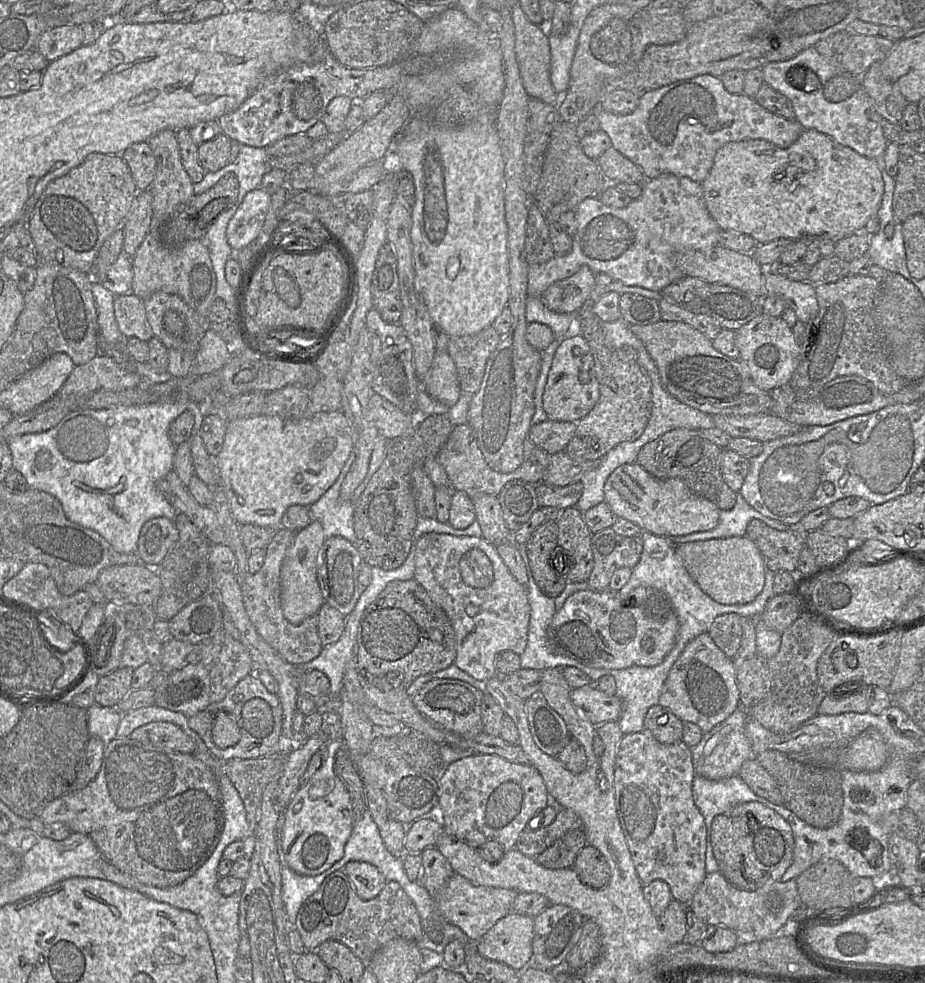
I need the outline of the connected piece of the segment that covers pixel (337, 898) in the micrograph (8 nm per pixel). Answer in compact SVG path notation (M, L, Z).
M345 867L329 875L303 902L294 928L300 933L306 951L316 951L323 942L337 940L348 946L366 965L385 943L395 938L419 942L423 935L416 906L398 882L387 881L375 898L363 900L357 895Z

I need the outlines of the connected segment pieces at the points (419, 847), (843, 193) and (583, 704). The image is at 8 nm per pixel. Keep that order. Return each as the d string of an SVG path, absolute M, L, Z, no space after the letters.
M432 817L420 818L406 826L405 853L421 853L429 846L435 846L438 837L445 831L441 821Z
M804 129L798 139L789 147L780 148L773 143L762 139L749 139L738 142L729 142L722 146L715 155L713 166L701 183L706 207L722 230L733 231L750 235L757 243L764 244L780 238L795 240L831 239L839 241L842 238L865 230L865 226L874 214L878 214L884 193L884 181L881 170L881 160L868 158L835 141L831 136L815 129Z
M594 684L571 689L570 699L586 719L596 724L618 721L622 712L621 700L600 691Z

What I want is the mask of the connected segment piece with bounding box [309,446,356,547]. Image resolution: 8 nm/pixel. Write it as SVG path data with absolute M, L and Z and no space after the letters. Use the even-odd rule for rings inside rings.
M354 446L346 460L350 466L347 464L346 467L342 467L337 482L334 482L318 501L310 505L309 510L312 518L322 524L326 539L332 536L341 536L356 547L353 502L340 497L342 483L355 460L356 449Z

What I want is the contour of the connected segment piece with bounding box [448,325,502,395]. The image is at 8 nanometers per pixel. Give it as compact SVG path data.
M493 325L471 335L449 338L448 353L456 365L462 393L474 395L479 390L488 358L501 338Z

